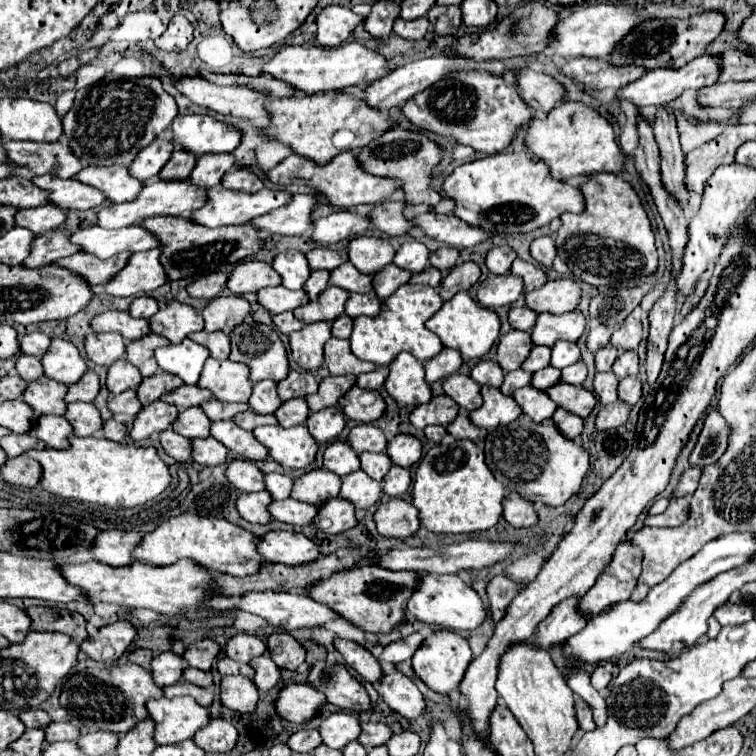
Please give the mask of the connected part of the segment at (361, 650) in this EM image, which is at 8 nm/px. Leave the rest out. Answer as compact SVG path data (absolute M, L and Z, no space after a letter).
M336 638L334 640L334 646L340 650L340 654L344 656L346 664L350 668L354 668L364 680L368 680L370 684L378 684L380 678L384 676L378 660L358 642L352 642L352 640L342 640L342 638Z

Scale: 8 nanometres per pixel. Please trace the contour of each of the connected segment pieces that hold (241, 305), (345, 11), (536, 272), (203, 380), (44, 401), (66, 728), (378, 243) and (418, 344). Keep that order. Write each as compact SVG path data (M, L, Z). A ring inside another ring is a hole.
M218 296L202 310L204 330L230 332L250 312L250 304L242 296Z
M326 6L316 18L316 40L320 46L340 46L358 22L362 22L362 16L354 14L348 6Z
M516 258L516 260L512 262L510 272L512 272L514 276L520 276L520 278L524 280L524 290L526 290L526 292L528 292L528 290L534 290L534 288L540 288L540 286L546 282L546 274L544 274L544 270L542 270L540 266L530 264L530 262L524 262L524 260L520 260L520 258Z
M208 358L198 384L212 392L220 402L248 402L252 384L248 380L248 366L230 360Z
M42 376L34 382L28 384L28 388L22 394L22 400L36 412L36 414L64 414L66 402L64 402L64 394L66 394L68 386Z
M50 722L46 732L46 742L58 742L58 740L78 740L80 732L74 724L70 722Z
M358 236L348 242L348 260L364 274L374 274L392 262L394 246L386 238Z
M404 284L400 286L390 298L382 302L378 316L358 316L354 318L354 330L350 336L350 348L352 354L360 360L372 362L376 366L386 366L398 356L400 352L410 352L420 362L426 362L428 358L436 356L444 346L440 338L430 332L424 322L442 306L440 294L432 286L424 284Z

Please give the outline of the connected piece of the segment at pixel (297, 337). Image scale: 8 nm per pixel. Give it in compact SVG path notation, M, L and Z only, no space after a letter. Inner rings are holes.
M314 322L290 334L290 348L294 362L312 372L322 364L322 348L332 338L328 322Z

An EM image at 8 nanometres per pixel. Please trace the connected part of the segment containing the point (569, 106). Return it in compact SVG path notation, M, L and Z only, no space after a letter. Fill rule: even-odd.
M560 102L546 120L532 120L526 132L526 146L540 156L558 180L572 176L592 176L596 172L620 172L626 168L628 156L620 150L612 124L592 106L582 102ZM578 146L578 148L576 148Z

